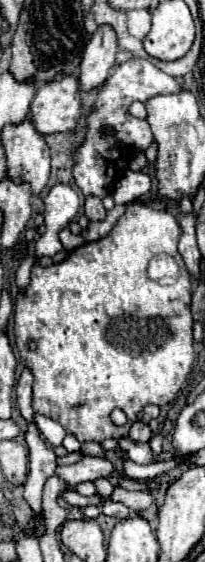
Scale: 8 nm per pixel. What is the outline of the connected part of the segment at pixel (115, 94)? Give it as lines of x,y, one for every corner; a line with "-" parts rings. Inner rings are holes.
132,58
120,64
110,74
110,78
106,80
106,84
102,86
102,90
94,100
94,108
86,116
86,128
88,128
86,138
74,150
72,174
84,196
94,194
104,198
106,194
110,194
118,178
118,162
124,158
124,170
126,170
134,152
144,152
152,144
152,132
148,124
128,114
130,104
134,100
148,100
158,94
178,94
182,90
184,88
176,78
164,74
150,60
144,60
144,58

